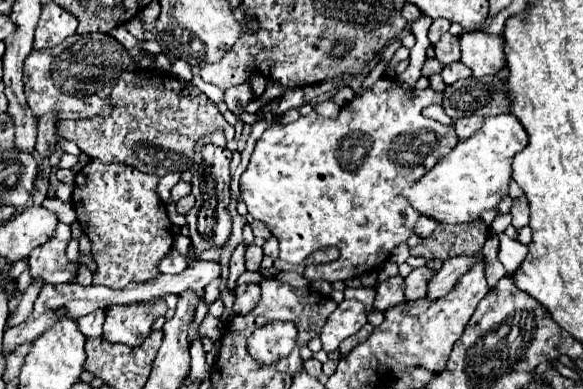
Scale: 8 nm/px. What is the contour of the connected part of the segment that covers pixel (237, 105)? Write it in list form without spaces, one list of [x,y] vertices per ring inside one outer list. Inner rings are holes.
[[[242,83],[242,85],[236,85],[236,87],[230,87],[224,91],[224,103],[226,107],[232,111],[232,113],[244,113],[244,107],[252,101],[252,91],[250,91],[250,85],[248,83]]]

